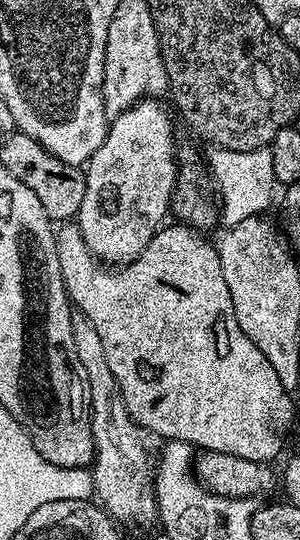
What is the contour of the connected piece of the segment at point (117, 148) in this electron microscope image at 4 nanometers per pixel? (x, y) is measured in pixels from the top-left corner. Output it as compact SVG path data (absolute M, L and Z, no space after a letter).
M153 97L138 99L127 107L129 108L126 111L112 116L103 145L99 145L99 149L84 168L85 196L81 209L75 216L75 225L81 231L81 239L90 251L130 251L128 254L136 257L166 222L165 214L169 211L169 205L174 202L175 188L179 183L179 163L175 158L175 140L173 141L175 119L170 108L165 108L161 101Z

